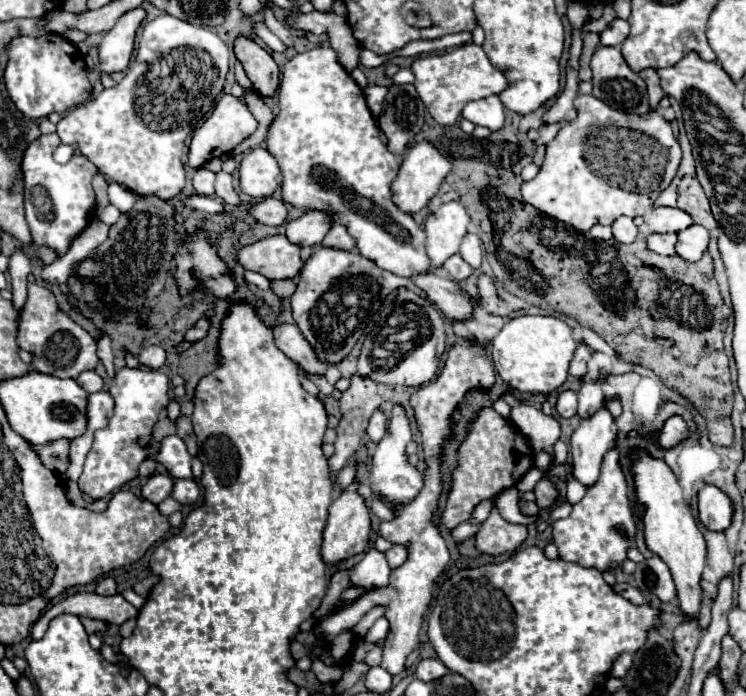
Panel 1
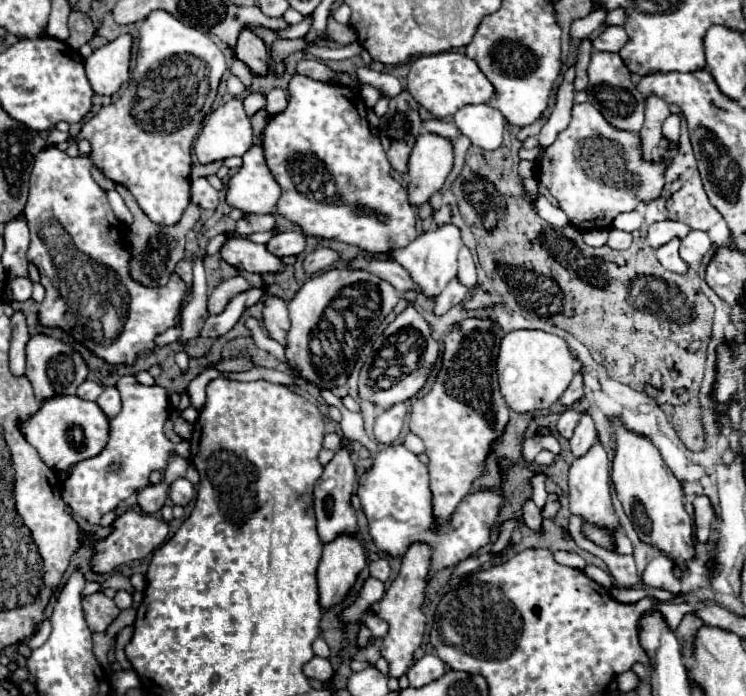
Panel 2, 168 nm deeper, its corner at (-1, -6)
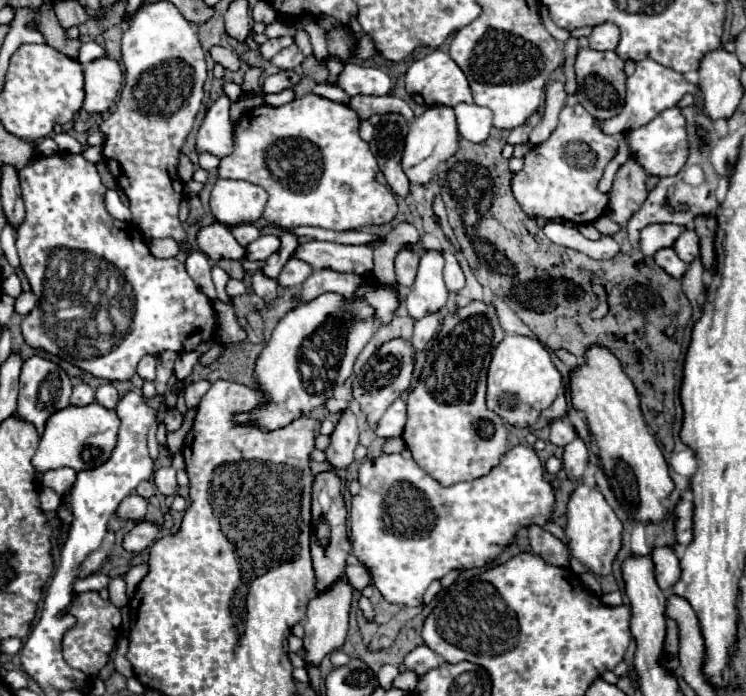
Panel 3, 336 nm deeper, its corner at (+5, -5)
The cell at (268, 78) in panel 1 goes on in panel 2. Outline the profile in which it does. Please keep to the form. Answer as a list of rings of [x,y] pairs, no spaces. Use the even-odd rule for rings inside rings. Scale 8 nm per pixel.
[[[248,27],[242,29],[234,53],[240,61],[244,61],[252,69],[252,73],[256,73],[256,75],[268,73],[268,59],[270,59],[268,49],[262,43],[262,39],[256,37]]]

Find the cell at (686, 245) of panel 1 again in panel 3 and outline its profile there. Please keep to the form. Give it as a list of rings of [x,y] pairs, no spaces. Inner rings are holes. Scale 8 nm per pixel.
[[[684,230],[678,236],[678,240],[674,242],[674,250],[686,264],[690,264],[694,258],[700,256],[700,238],[698,238],[698,234],[694,230]]]

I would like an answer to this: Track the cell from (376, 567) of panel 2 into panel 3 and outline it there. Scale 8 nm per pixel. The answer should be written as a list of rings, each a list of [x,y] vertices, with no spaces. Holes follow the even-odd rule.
[[[360,564],[358,566],[346,566],[346,578],[356,590],[362,590],[364,586],[368,586],[372,582],[372,576]]]

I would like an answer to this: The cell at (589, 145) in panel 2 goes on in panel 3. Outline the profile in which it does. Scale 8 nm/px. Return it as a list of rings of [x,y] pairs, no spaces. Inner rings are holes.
[[[564,106],[552,136],[544,144],[532,146],[524,156],[524,168],[512,178],[514,196],[528,216],[592,224],[608,210],[608,192],[600,192],[598,182],[616,152],[616,138],[604,134],[584,106]]]

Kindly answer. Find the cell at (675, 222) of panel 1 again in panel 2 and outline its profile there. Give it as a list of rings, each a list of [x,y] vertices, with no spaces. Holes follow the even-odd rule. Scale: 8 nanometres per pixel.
[[[662,221],[662,223],[654,223],[648,229],[646,241],[652,249],[658,249],[662,245],[666,245],[668,241],[672,241],[674,237],[684,239],[688,235],[690,227],[686,227],[686,223],[678,223],[678,221]]]

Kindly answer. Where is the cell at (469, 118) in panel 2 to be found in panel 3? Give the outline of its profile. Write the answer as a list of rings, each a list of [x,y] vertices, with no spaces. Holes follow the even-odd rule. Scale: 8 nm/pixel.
[[[458,104],[454,108],[458,132],[472,144],[486,142],[492,130],[492,110],[478,104]]]

